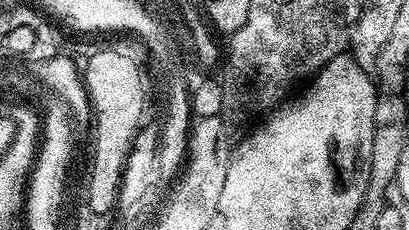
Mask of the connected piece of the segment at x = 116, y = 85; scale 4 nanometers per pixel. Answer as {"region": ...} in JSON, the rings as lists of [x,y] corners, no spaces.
{"region":[[[100,47],[100,57],[87,59],[82,69],[82,80],[87,89],[88,100],[94,103],[94,111],[100,113],[100,149],[94,155],[94,176],[92,176],[92,208],[105,211],[116,199],[117,179],[124,166],[124,153],[132,142],[132,129],[138,128],[140,100],[143,99],[141,80],[132,69],[130,59],[125,59],[116,47]]]}

